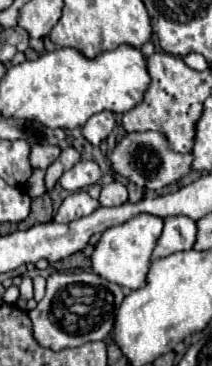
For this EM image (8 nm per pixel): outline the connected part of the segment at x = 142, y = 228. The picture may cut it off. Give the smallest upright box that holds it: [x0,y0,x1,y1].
[92,215,162,289]

